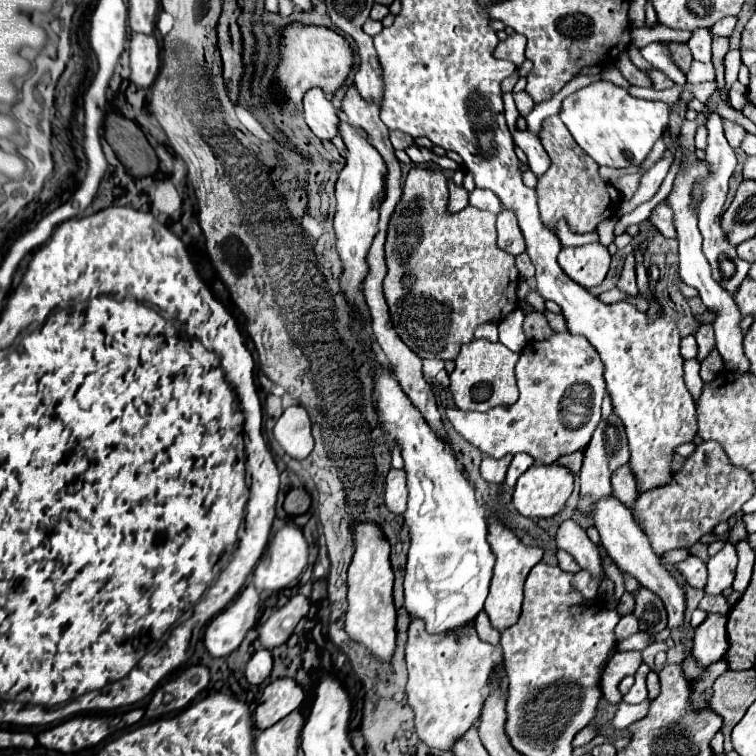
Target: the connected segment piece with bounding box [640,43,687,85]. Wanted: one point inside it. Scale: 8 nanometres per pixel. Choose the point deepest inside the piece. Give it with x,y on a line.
656,54

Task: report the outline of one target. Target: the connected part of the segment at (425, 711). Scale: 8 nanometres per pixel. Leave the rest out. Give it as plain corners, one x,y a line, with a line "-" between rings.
410,617
406,667
406,699
414,711
416,733
420,741
428,747
450,751
462,733
466,733
480,717
484,705
482,689
486,687
494,667
494,647
480,641
474,623
462,627
462,631
432,635
424,629
422,619

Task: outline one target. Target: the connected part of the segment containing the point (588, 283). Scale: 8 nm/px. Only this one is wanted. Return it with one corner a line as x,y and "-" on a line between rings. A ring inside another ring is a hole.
600,243
568,247
560,251
558,263
570,279
574,279
584,289
590,289
604,281
610,269
610,253

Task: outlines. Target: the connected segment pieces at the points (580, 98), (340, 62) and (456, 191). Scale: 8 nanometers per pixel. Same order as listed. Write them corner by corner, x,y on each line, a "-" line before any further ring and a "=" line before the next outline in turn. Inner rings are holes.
596,81
588,87
572,93
562,101
560,117
576,143
598,163
606,167
628,167
640,165
652,145
660,139
668,125
670,107
662,101
644,101
628,95
626,89
616,87
608,81
=
292,23
282,33
282,61
278,69
284,69
284,73
278,73
278,81
290,83
290,99
302,99
304,91
312,87
320,87
324,93
336,93
348,73
354,67
354,53
350,49
350,43
338,35
332,29
326,27
314,27
314,25
300,25
-
292,83
306,83
302,87
292,87
=
448,181
448,183
450,183
450,205
448,205
448,211
458,213
464,207
468,207
468,191
462,185
454,185
452,181

